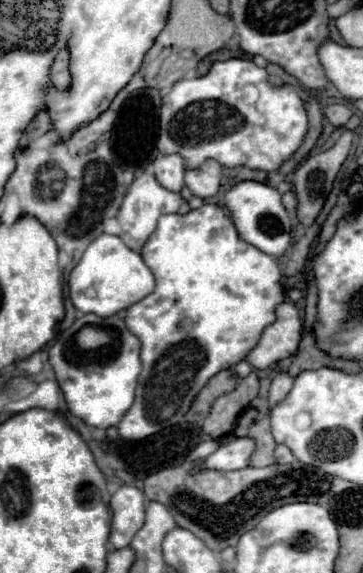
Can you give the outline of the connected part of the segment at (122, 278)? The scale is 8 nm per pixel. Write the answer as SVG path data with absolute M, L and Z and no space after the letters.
M101 234L83 252L79 264L69 276L69 296L79 312L91 312L97 316L113 316L131 304L143 300L155 288L153 272L143 262L141 254L127 248L119 236Z

